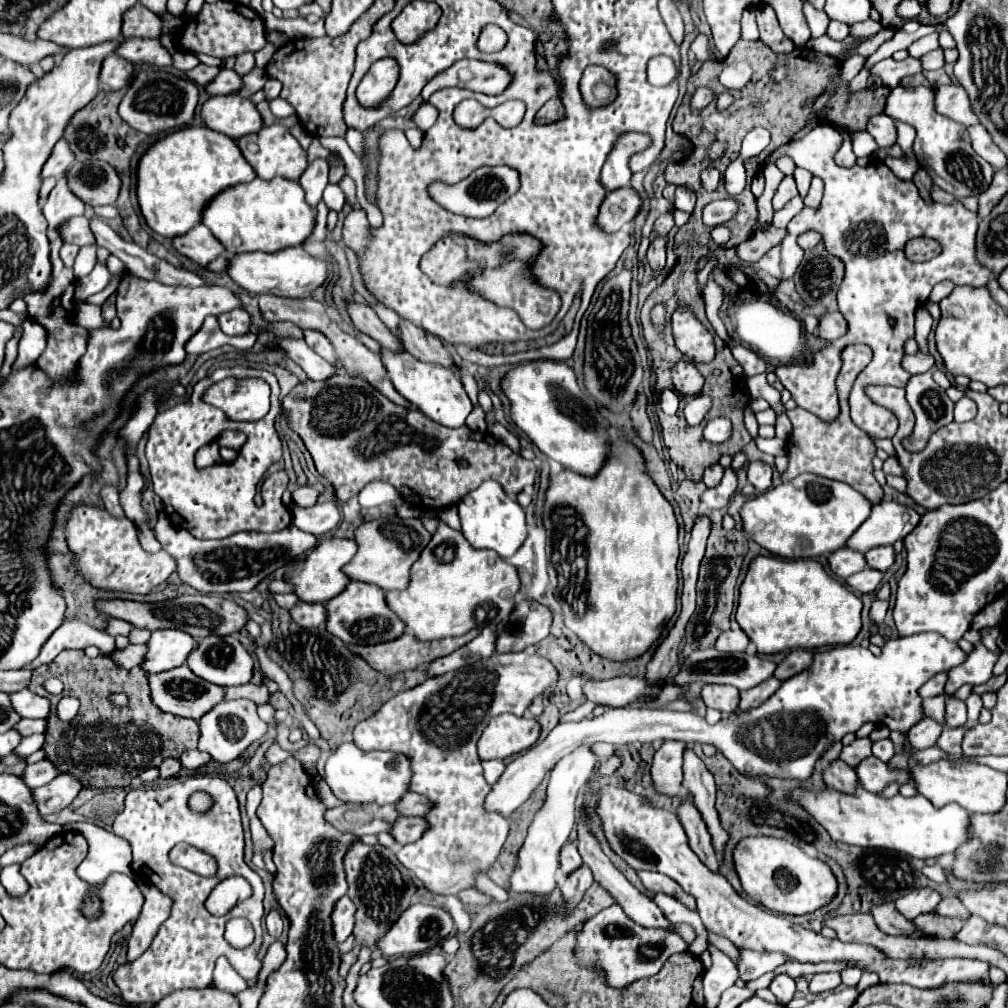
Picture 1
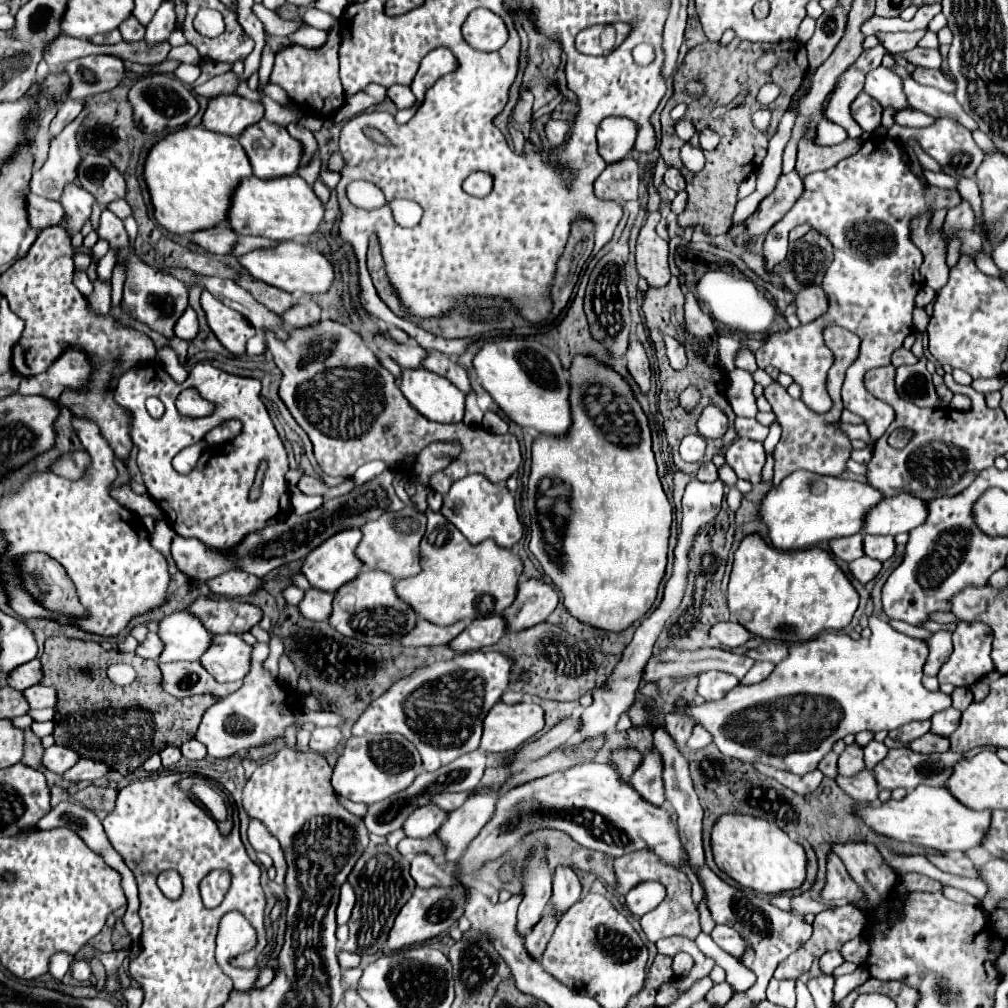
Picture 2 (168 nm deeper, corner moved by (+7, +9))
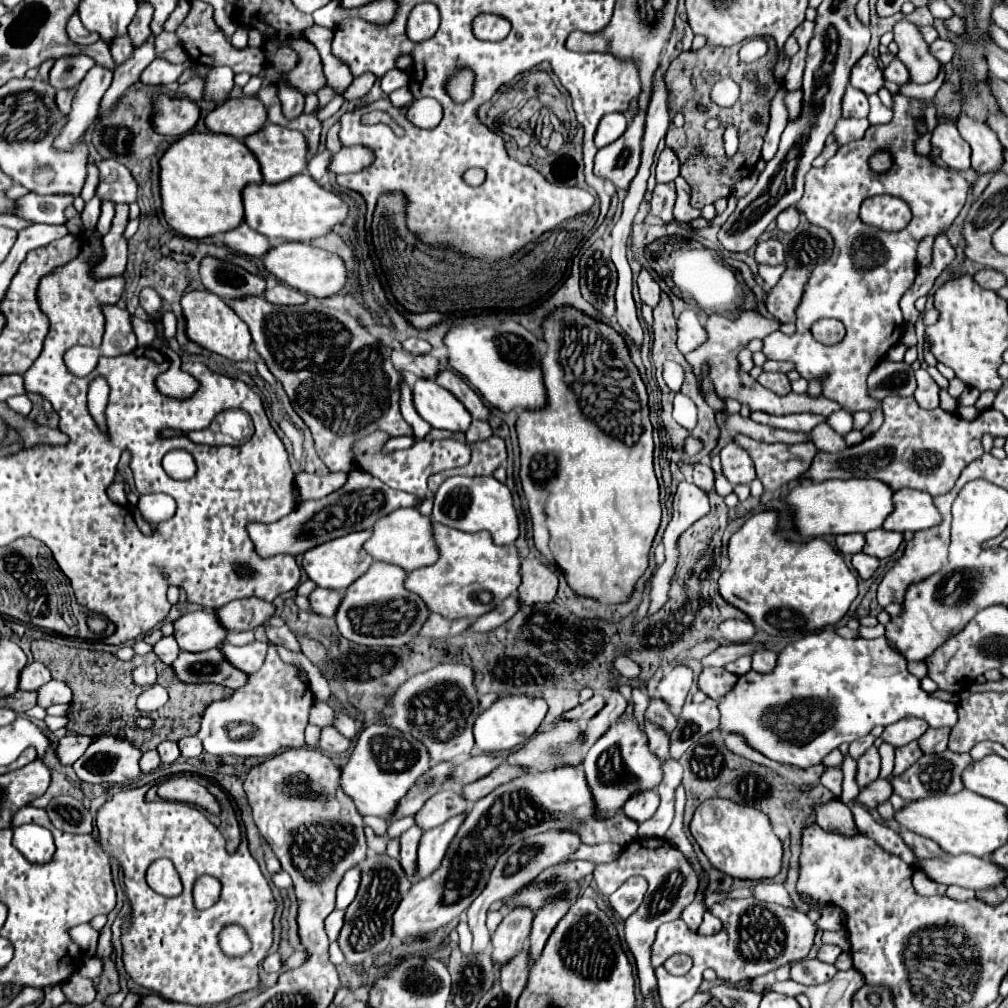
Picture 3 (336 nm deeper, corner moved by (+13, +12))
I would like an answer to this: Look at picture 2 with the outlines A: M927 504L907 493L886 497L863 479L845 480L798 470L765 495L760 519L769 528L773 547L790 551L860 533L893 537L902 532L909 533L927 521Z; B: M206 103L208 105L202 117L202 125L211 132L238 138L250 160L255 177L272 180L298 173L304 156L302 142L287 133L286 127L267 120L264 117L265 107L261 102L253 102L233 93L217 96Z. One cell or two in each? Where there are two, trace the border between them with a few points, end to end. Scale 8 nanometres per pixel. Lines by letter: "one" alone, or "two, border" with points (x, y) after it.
A: two, border (886, 497), (865, 515), (862, 532)
B: two, border (263, 117), (249, 125), (239, 137)

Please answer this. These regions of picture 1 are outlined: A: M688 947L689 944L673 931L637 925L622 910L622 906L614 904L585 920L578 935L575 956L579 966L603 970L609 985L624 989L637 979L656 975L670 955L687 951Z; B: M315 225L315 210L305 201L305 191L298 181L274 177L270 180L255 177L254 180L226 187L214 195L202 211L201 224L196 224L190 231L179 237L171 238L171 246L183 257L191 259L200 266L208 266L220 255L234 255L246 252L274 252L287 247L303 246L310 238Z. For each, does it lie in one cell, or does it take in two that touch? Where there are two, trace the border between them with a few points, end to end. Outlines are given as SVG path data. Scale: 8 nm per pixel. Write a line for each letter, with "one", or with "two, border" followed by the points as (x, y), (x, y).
A: one
B: two, border (201, 224), (214, 236), (226, 253)

